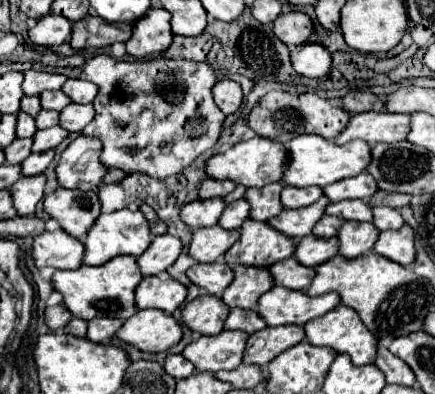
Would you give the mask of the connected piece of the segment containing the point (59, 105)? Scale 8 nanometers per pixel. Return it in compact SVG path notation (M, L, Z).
M51 90L51 92L43 92L41 94L41 106L47 108L47 110L61 112L69 104L71 104L69 96L65 96L65 92L61 92L61 90Z

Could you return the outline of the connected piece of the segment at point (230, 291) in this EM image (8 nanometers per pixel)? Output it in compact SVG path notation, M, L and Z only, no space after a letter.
M233 266L235 278L223 292L223 302L231 308L253 310L259 304L261 294L275 286L273 276L267 268L257 266Z

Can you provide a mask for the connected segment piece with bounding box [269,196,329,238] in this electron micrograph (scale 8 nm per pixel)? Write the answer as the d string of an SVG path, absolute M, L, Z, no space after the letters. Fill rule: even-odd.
M321 196L311 206L297 208L297 210L283 210L279 216L269 220L269 226L273 226L275 230L279 230L291 238L303 238L303 236L311 234L317 220L321 220L327 204L329 204L329 198Z

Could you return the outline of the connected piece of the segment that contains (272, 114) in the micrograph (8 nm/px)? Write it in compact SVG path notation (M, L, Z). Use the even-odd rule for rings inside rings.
M273 90L267 92L259 104L251 110L247 124L263 138L271 138L277 140L281 144L287 144L289 140L293 140L293 136L301 136L301 134L317 134L323 136L327 140L335 140L343 128L347 128L351 114L345 112L339 106L333 106L329 100L313 94L313 92L281 92L281 90Z

